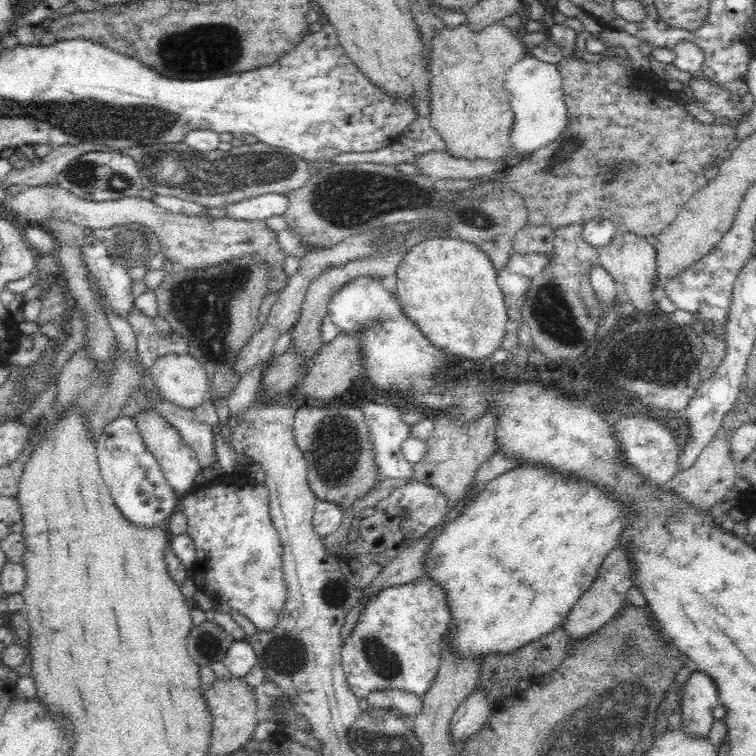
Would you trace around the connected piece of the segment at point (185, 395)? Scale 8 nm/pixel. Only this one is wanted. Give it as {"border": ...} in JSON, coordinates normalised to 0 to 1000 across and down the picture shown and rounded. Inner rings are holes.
{"border":[[[250,466],[218,468],[197,491],[212,524],[233,537],[255,541],[279,529],[274,492]]]}

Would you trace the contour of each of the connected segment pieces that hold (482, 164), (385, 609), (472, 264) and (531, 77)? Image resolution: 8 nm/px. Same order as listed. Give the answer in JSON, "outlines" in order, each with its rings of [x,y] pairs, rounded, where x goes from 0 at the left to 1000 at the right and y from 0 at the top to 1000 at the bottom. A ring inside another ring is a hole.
{"outlines":[[[[569,200],[552,205],[546,214],[553,222],[554,230],[575,239],[585,237],[624,237],[638,234],[640,237],[651,231],[664,229],[663,214],[652,217],[644,212],[627,212],[622,214],[615,209],[595,206],[590,200]]],[[[565,762],[505,780],[483,800],[466,839],[454,849],[451,877],[463,913],[475,925],[485,923],[495,913],[512,910],[536,913],[558,921],[569,910],[581,885],[583,851],[597,819],[594,810],[587,782]]],[[[569,313],[550,321],[545,328],[541,328],[536,333],[536,339],[530,351],[525,354],[525,384],[524,390],[530,397],[530,403],[534,414],[540,417],[540,421],[545,422],[548,427],[553,429],[553,434],[561,439],[561,444],[579,460],[585,463],[593,463],[595,468],[603,468],[603,471],[611,471],[611,475],[635,476],[635,474],[646,474],[649,468],[663,460],[661,456],[669,444],[669,429],[672,429],[672,413],[669,413],[669,405],[667,405],[667,396],[664,384],[659,380],[656,372],[657,357],[653,354],[652,348],[647,344],[646,336],[639,331],[635,331],[628,323],[611,319],[607,316],[598,316],[597,313]]],[[[698,71],[672,91],[668,115],[681,152],[675,192],[683,202],[696,205],[706,201],[749,173],[753,152],[745,131],[745,103],[735,86],[717,82]]]]}

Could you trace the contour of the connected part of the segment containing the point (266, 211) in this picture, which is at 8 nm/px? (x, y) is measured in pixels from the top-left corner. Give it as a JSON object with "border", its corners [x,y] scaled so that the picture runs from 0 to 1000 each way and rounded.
{"border":[[[347,257],[299,269],[295,274],[306,290],[351,292],[352,288],[374,284],[380,272],[381,261],[377,257]]]}

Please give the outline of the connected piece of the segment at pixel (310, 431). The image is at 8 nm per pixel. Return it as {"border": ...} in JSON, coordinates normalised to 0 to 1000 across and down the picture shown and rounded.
{"border":[[[397,532],[390,545],[388,575],[406,608],[407,642],[419,661],[439,664],[458,676],[508,634],[496,612],[487,562],[474,540]]]}

